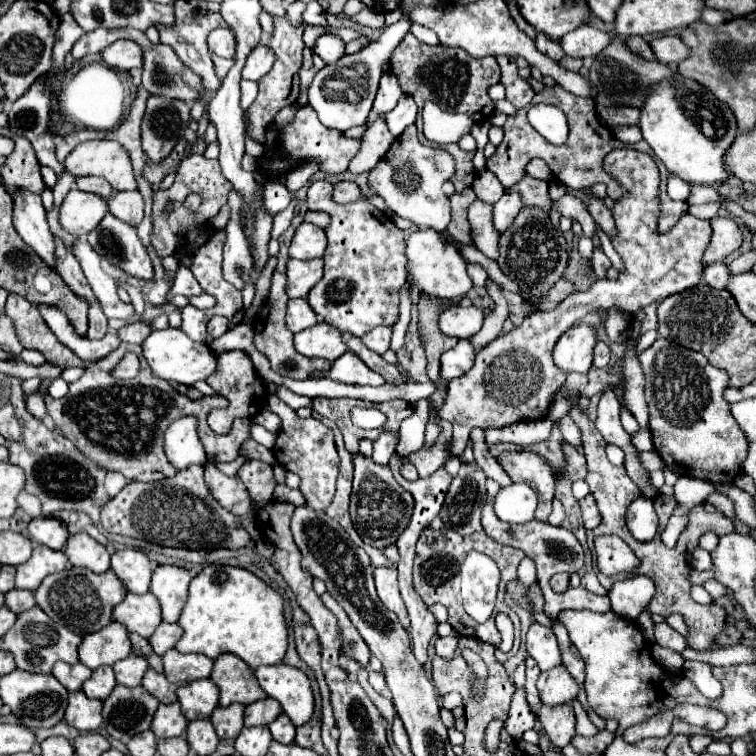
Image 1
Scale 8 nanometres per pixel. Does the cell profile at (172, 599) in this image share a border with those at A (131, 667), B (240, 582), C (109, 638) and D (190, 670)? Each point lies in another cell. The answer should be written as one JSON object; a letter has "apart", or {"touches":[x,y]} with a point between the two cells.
{"A":"apart","B":{"touches":[186,599]},"C":"apart","D":"apart"}

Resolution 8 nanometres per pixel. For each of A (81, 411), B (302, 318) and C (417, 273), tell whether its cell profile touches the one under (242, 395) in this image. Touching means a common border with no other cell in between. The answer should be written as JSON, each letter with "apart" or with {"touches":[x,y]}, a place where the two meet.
{"A":{"touches":[222,408]},"B":"apart","C":"apart"}

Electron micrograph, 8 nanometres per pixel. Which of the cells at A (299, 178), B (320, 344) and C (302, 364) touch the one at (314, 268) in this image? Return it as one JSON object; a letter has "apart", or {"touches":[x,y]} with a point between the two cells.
{"A":"apart","B":"apart","C":{"touches":[285,286]}}

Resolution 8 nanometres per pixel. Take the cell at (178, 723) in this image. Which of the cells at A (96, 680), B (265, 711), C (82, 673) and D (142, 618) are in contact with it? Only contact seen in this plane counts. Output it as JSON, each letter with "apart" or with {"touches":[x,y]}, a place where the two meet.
{"A":"apart","B":"apart","C":"apart","D":"apart"}

